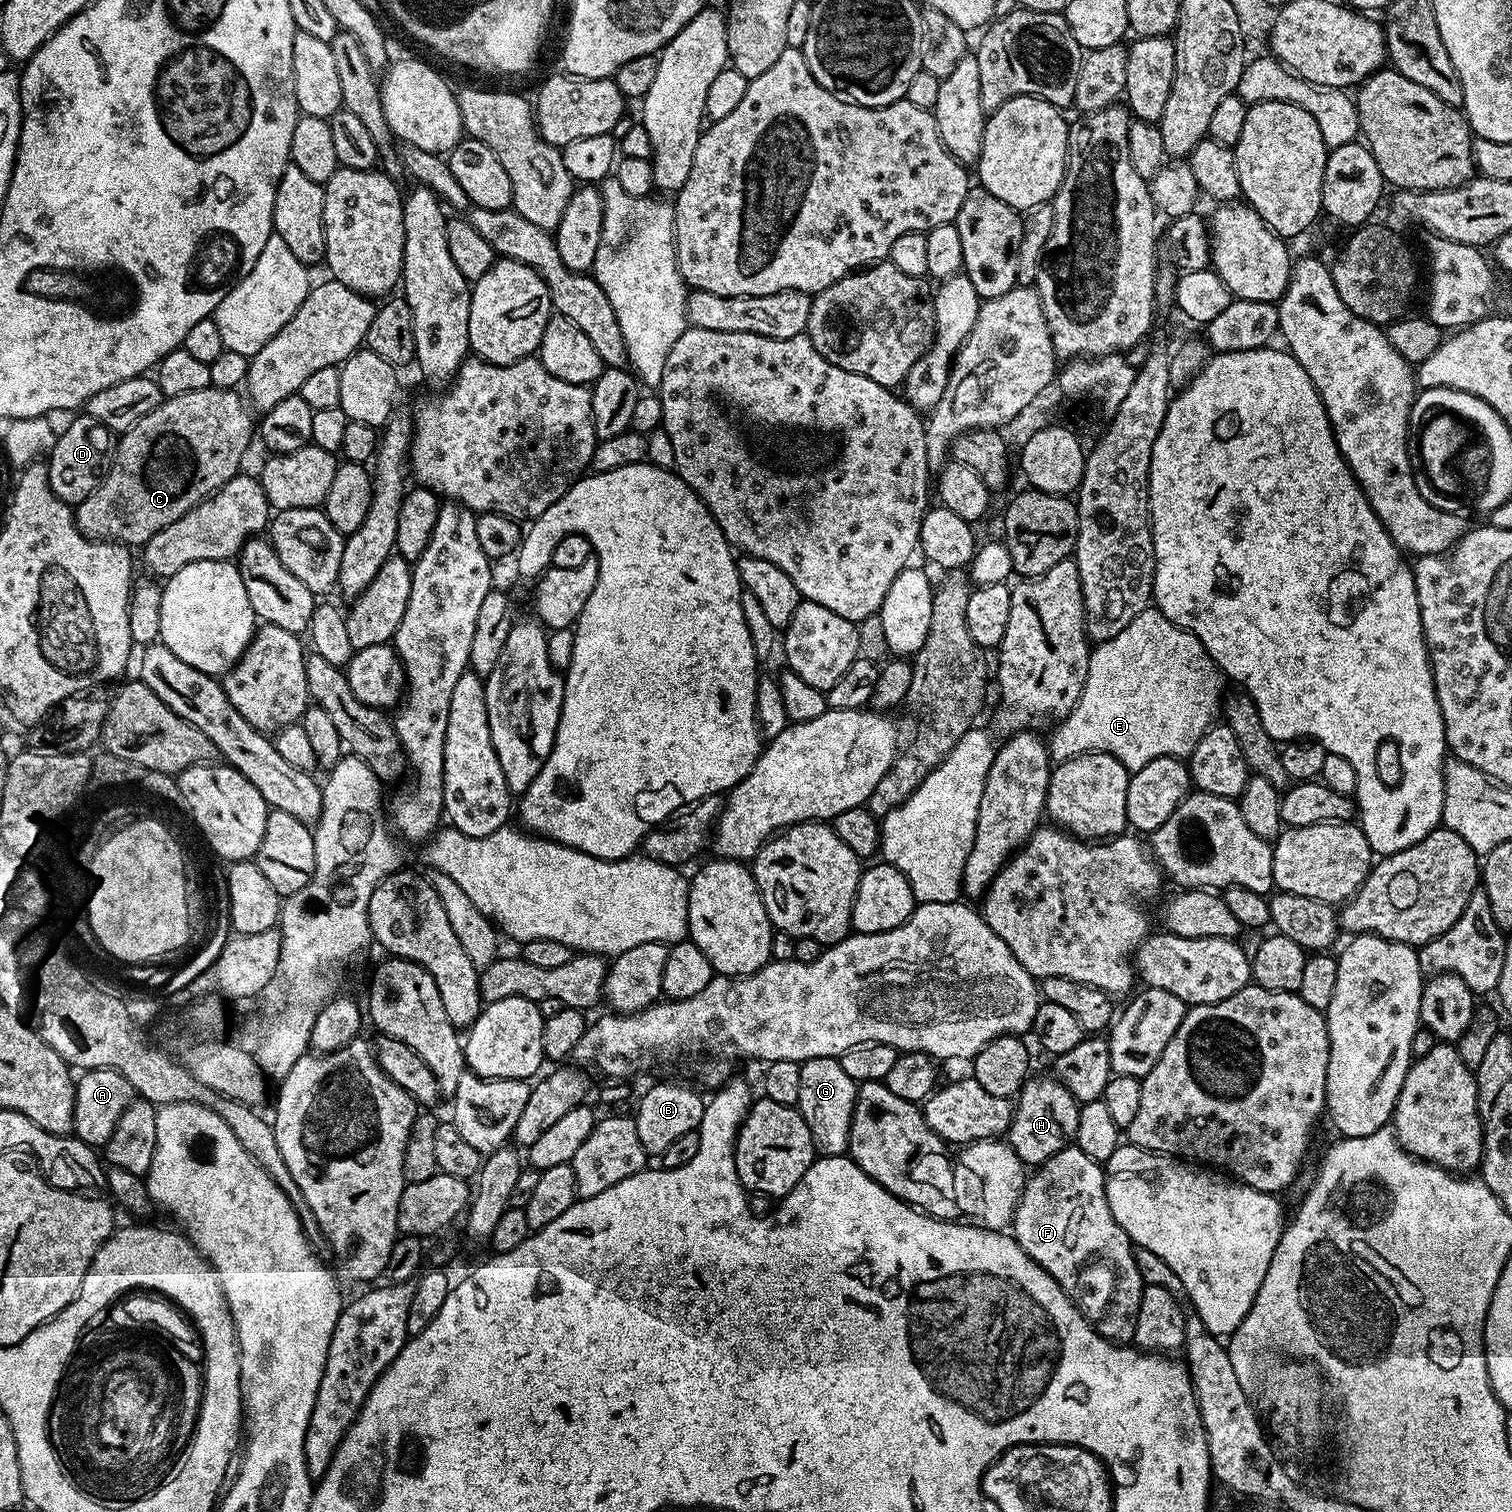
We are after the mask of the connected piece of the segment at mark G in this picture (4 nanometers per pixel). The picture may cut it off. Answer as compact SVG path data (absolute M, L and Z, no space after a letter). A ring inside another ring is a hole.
M835 1056L810 1058L800 1064L802 1087L798 1094L799 1110L806 1126L810 1126L812 1147L820 1156L843 1156L848 1150L850 1122L856 1105L857 1081L842 1070L839 1059Z

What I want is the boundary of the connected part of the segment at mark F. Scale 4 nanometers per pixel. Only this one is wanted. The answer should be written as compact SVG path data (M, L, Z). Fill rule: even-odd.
M1069 1146L1058 1150L1058 1154L1033 1172L1036 1173L1025 1179L1024 1193L1016 1203L1011 1235L1059 1287L1062 1280L1070 1280L1074 1290L1072 1303L1081 1312L1090 1310L1102 1318L1106 1314L1106 1326L1114 1328L1112 1322L1116 1322L1116 1328L1128 1328L1128 1319L1136 1315L1146 1285L1139 1276L1132 1240L1126 1230L1114 1222L1114 1214L1110 1214L1101 1161L1082 1154L1078 1147ZM1084 1264L1088 1264L1084 1272L1092 1272L1094 1276L1090 1274L1086 1280L1084 1276L1074 1278L1074 1266L1080 1268ZM1098 1284L1102 1290L1098 1290Z

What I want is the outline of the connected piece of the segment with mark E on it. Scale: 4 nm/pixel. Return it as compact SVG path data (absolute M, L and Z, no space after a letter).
M1150 606L1146 610L1142 610L1142 614L1138 614L1138 618L1134 618L1134 622L1130 622L1130 626L1126 626L1126 630L1122 630L1122 634L1114 634L1114 638L1110 638L1101 644L1096 644L1091 649L1088 658L1088 673L1086 674L1082 694L1078 698L1072 713L1065 716L1063 720L1053 727L1056 729L1052 732L1052 740L1050 739L1051 759L1059 762L1069 760L1075 756L1081 756L1087 752L1105 752L1114 758L1118 758L1118 762L1122 762L1122 766L1126 766L1129 773L1134 773L1142 766L1146 766L1146 762L1154 762L1154 758L1162 758L1163 756L1187 758L1191 756L1194 746L1198 746L1198 742L1202 739L1204 733L1213 727L1214 721L1221 715L1222 701L1226 695L1224 684L1226 685L1224 673L1209 658L1208 651L1204 649L1200 639L1184 628L1179 628L1174 622L1170 622L1170 618L1163 616L1159 608Z

